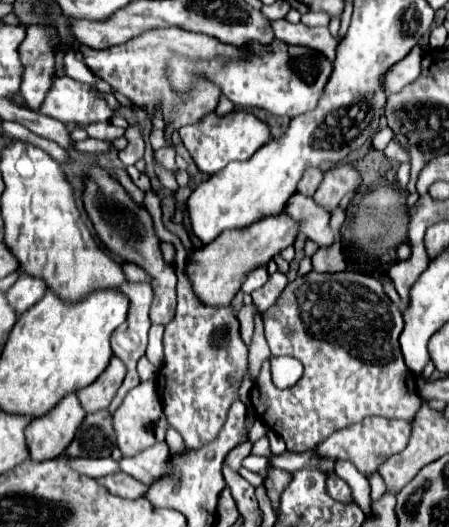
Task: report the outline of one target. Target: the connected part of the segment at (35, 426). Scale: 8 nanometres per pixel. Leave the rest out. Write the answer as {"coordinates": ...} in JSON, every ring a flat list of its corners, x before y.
{"coordinates":[[66,394,48,414,34,418,26,428,26,442,32,460,52,460,72,442,86,412,76,394]]}

